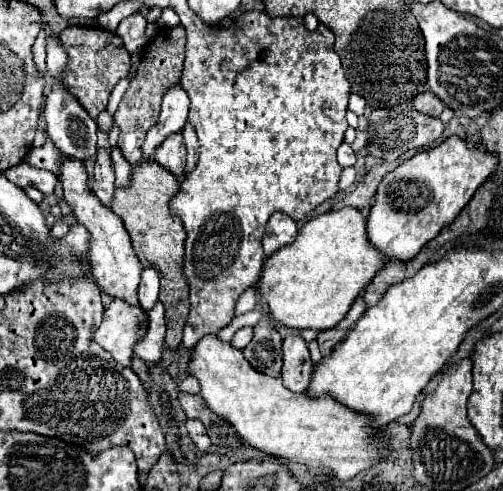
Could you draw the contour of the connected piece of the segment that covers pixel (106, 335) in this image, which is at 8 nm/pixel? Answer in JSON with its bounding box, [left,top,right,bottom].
[94,298,146,366]

